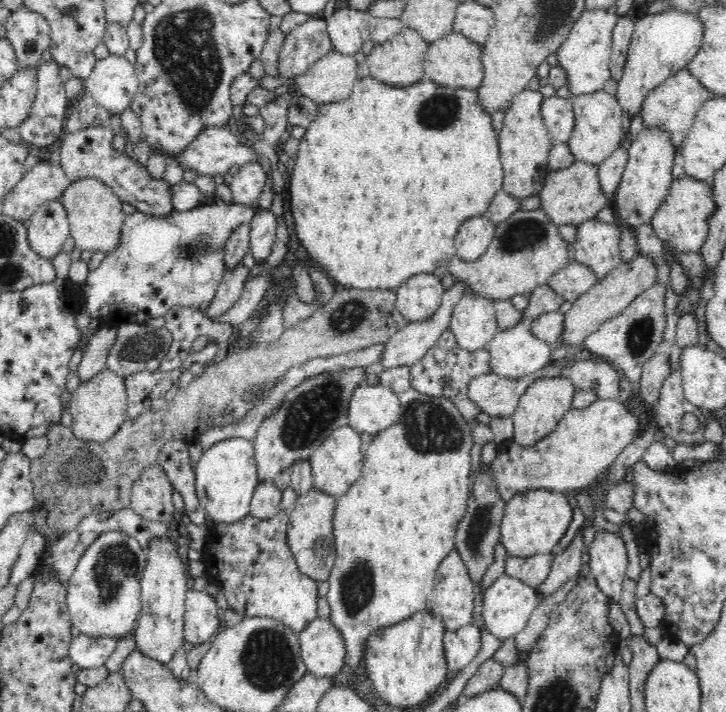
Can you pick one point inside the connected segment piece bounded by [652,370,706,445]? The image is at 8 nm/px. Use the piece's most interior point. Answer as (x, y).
(671, 405)

